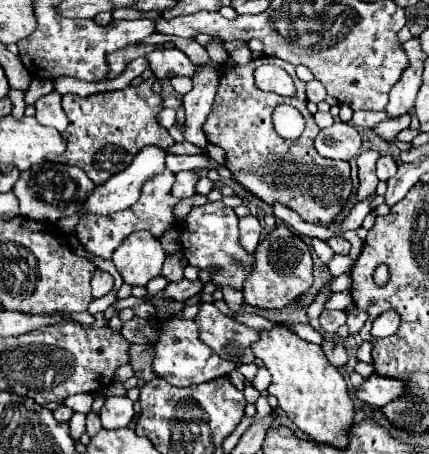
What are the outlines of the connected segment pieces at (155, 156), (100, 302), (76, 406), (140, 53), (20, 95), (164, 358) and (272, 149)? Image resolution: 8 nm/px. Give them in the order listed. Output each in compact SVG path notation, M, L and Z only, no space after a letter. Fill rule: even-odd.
M147 145L147 147L143 147L143 149L135 155L133 163L131 163L123 173L117 173L115 177L111 177L111 179L105 181L103 185L97 185L95 193L93 193L91 197L87 197L87 201L85 201L85 205L83 205L81 211L83 211L85 215L107 215L107 213L115 213L115 211L123 211L123 209L131 207L133 203L139 201L139 197L141 197L141 187L145 185L145 181L153 179L155 175L161 175L161 173L167 169L165 157L167 157L167 151L161 149L161 147L157 147L157 145Z
M111 291L111 293L109 293L107 297L103 297L103 299L93 299L87 311L89 311L91 315L93 315L93 313L99 313L99 311L103 311L103 309L107 309L111 303L115 303L115 297L117 297L117 295L115 295L115 291Z
M83 393L83 395L71 395L63 403L67 407L71 407L73 411L87 415L91 411L91 405L93 405L93 395L87 395L87 393Z
M131 45L127 49L119 49L119 53L111 53L111 57L107 57L107 63L111 65L111 79L119 77L127 65L137 59L137 57L145 57L151 49L157 49L157 47L149 47L149 45Z
M11 89L9 91L9 101L13 103L13 117L23 117L23 109L25 109L25 93L19 89Z
M177 315L167 319L161 325L161 337L159 343L155 343L155 361L153 361L153 371L165 379L169 385L173 387L189 387L189 385L197 385L197 383L205 383L211 381L215 377L223 377L229 375L237 365L233 361L225 361L219 355L215 355L207 345L203 345L199 341L195 323L183 321Z
M259 57L253 59L249 65L237 65L229 67L223 71L215 105L203 125L203 131L207 133L209 143L219 145L225 149L227 155L227 167L235 173L235 179L255 193L259 199L267 203L283 203L295 213L299 213L305 221L319 225L319 227L329 227L335 223L337 215L343 211L351 191L353 191L353 181L351 181L351 167L345 161L333 161L333 159L323 159L317 149L313 147L313 139L319 131L313 115L307 109L307 93L305 93L305 81L301 81L295 73L295 65L289 65L283 59L277 57ZM259 65L279 65L283 67L295 81L297 95L295 97L281 97L277 93L267 93L261 91L255 85L255 69ZM277 105L293 105L299 109L299 113L305 117L305 131L299 139L283 139L277 135L273 127L273 111Z

